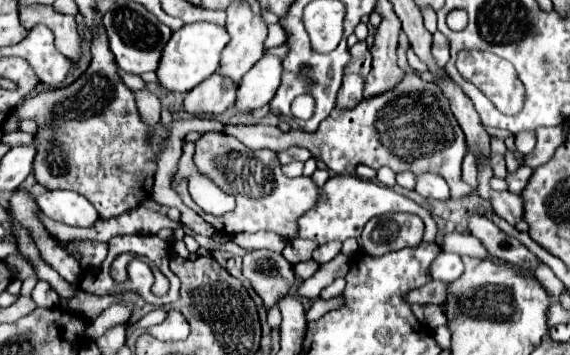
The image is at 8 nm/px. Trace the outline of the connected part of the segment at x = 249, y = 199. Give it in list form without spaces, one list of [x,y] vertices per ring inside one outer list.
[[[206,133],[196,141],[196,153],[194,163],[200,173],[204,173],[208,179],[216,181],[216,185],[222,191],[230,191],[236,197],[236,209],[214,217],[204,213],[190,197],[186,179],[182,179],[178,185],[172,183],[172,189],[180,195],[186,207],[196,211],[202,219],[212,223],[222,233],[256,233],[256,231],[274,231],[282,235],[286,241],[298,239],[298,217],[302,213],[314,209],[318,201],[322,201],[322,187],[318,187],[310,177],[296,177],[290,179],[282,173],[280,161],[274,151],[270,149],[246,149],[238,139],[224,135],[224,133]]]

